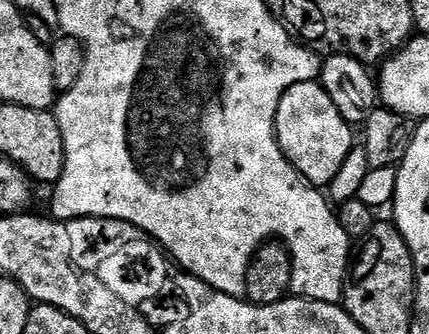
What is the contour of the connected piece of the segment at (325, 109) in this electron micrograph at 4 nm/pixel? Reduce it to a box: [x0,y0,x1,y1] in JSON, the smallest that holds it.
[277,82,354,189]

